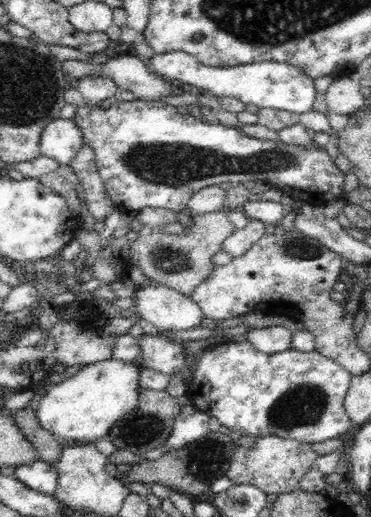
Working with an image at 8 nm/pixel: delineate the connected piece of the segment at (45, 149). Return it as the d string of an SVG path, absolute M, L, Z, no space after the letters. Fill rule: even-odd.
M59 117L43 128L39 148L41 154L59 161L60 165L65 165L69 164L82 144L82 132L77 121Z

